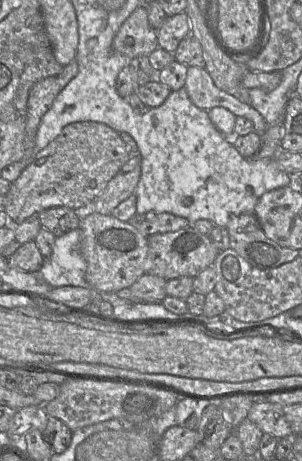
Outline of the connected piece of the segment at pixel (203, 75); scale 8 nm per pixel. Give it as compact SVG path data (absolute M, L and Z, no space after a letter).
M189 66L184 88L190 101L200 109L207 111L214 107L226 108L236 117L249 119L253 132L262 135L267 129L264 118L257 110L219 89L205 68Z

